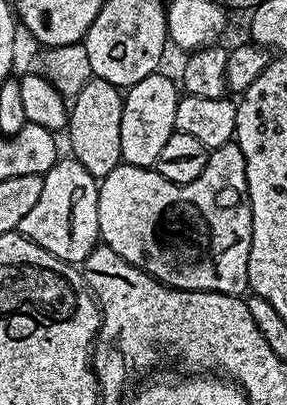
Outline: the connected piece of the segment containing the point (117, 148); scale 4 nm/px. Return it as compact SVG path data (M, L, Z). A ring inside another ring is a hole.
M90 76L89 81L77 96L72 98L69 110L69 123L67 134L69 133L69 145L73 148L72 160L79 162L95 178L106 177L115 171L115 167L122 164L121 160L121 124L123 123L123 93L118 86L107 83L107 79L99 79Z

